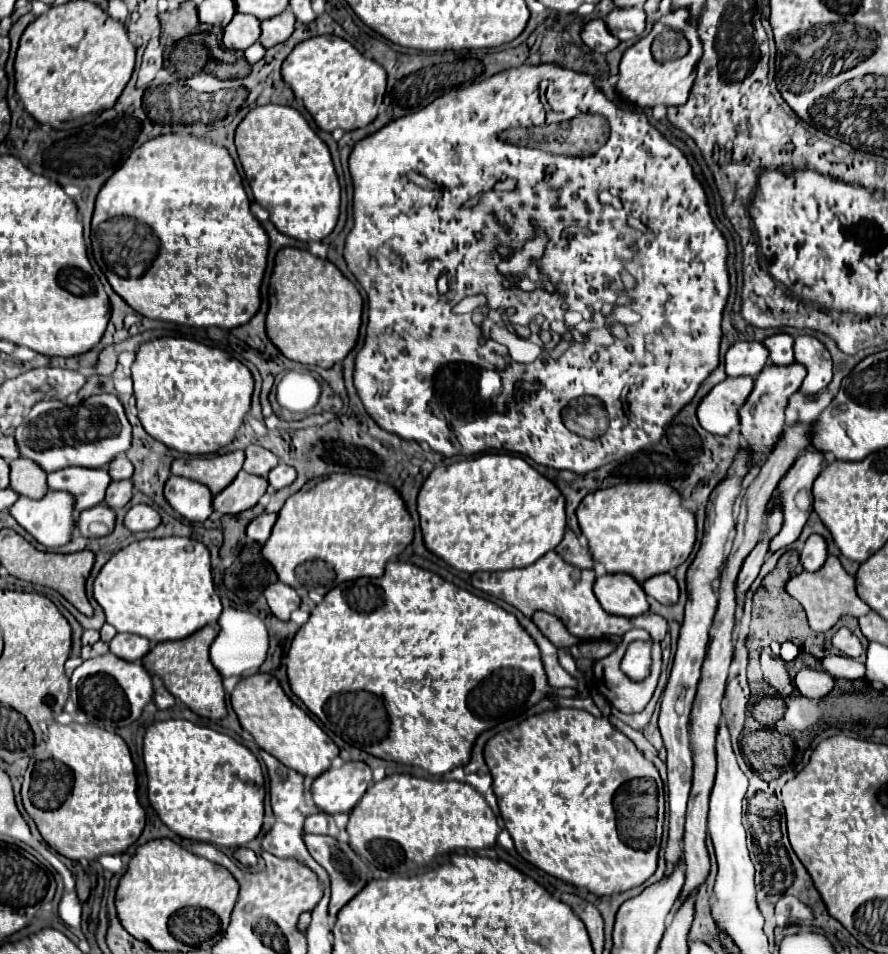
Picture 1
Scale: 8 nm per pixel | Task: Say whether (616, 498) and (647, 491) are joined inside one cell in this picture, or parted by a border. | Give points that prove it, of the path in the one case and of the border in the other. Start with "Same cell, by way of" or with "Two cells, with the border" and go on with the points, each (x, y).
Same cell, by way of (630, 491)

